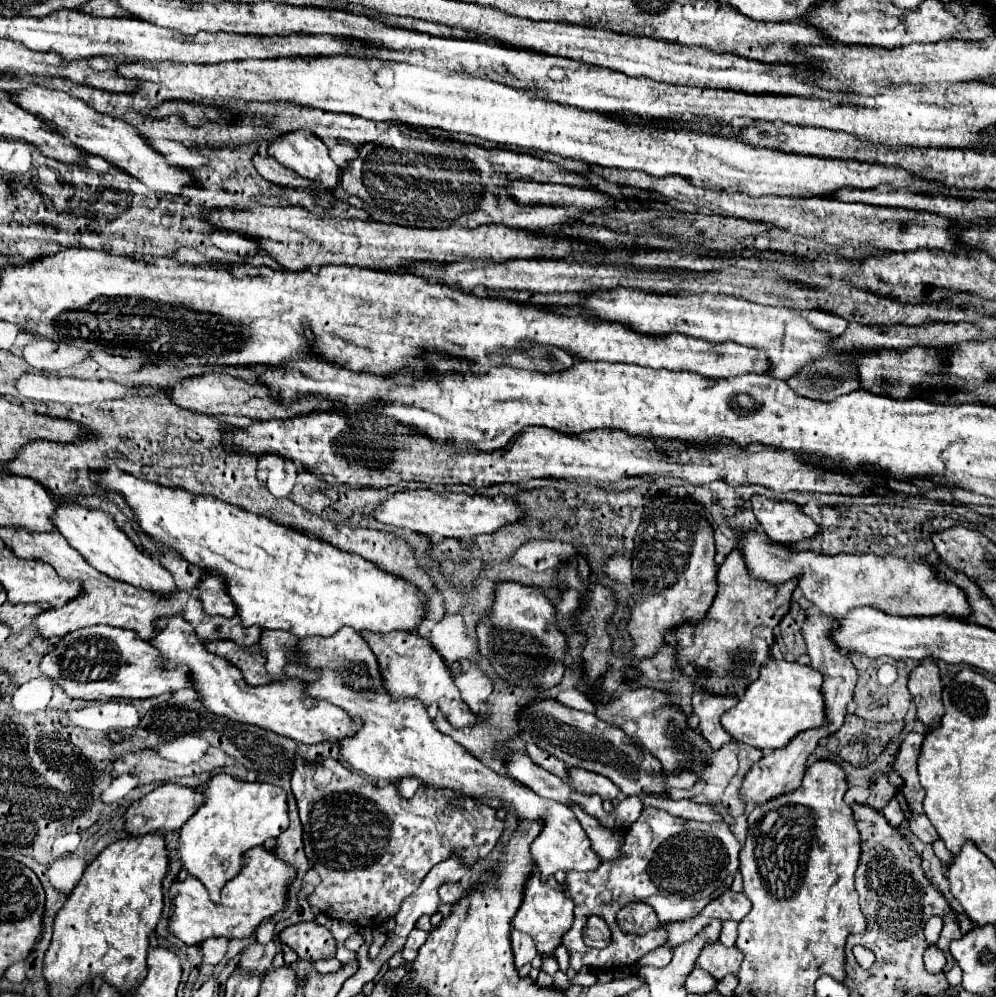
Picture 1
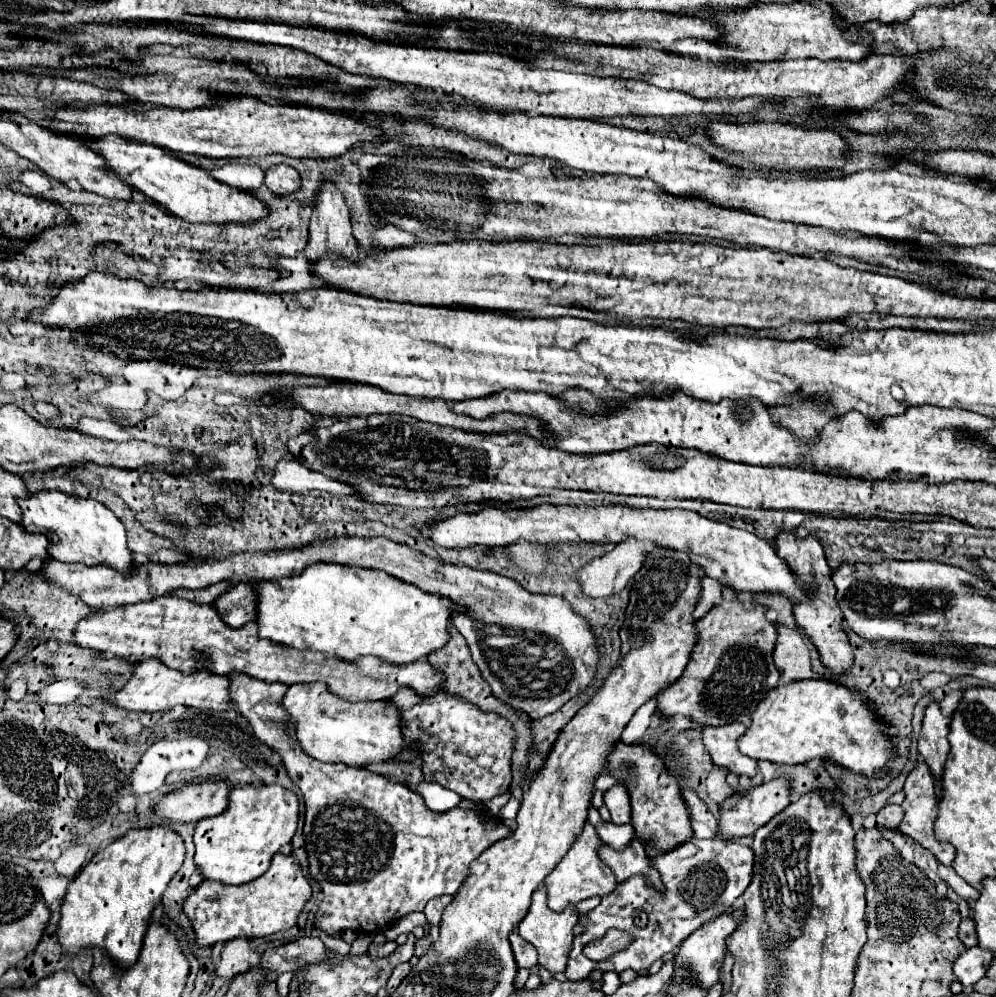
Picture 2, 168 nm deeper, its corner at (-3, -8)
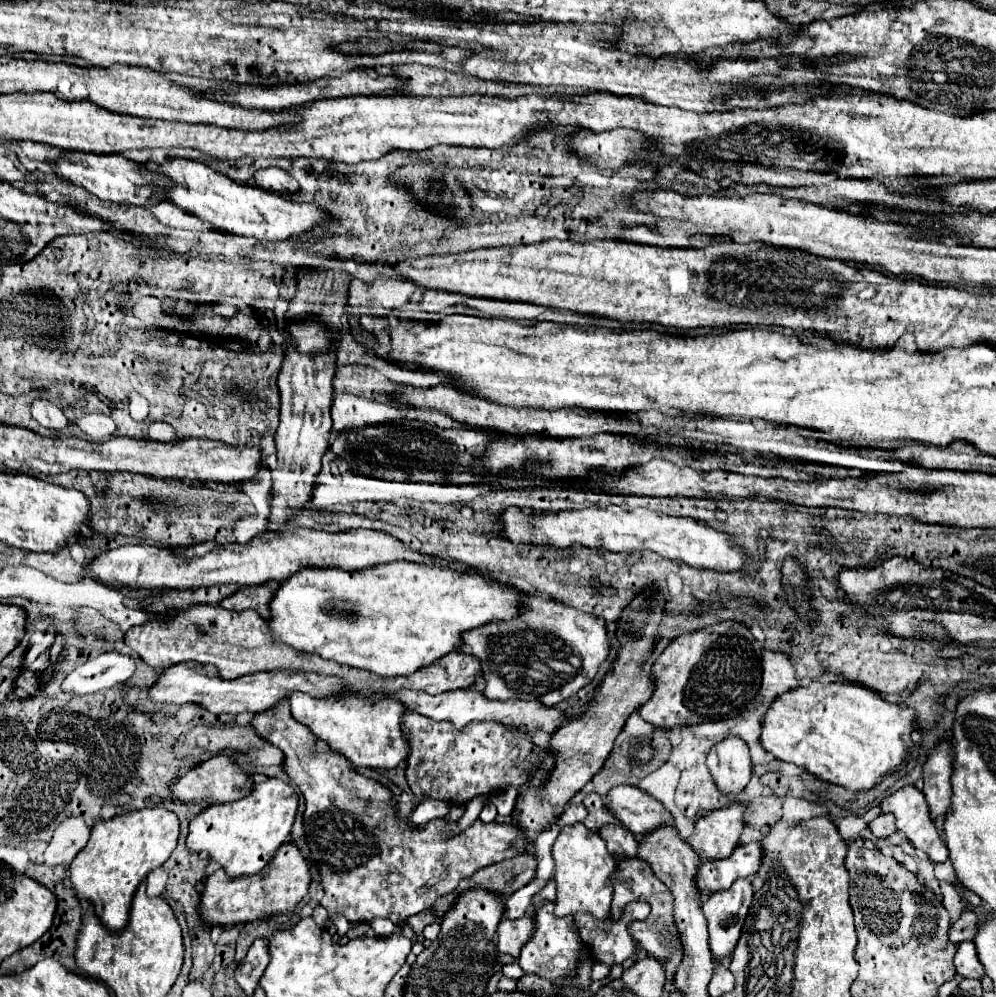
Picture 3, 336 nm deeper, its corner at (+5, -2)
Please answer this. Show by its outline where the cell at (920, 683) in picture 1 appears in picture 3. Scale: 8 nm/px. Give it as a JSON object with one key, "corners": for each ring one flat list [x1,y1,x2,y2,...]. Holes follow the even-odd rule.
{"corners":[[940,743,928,757,924,765,924,797,930,807,930,817,936,821,938,817,946,817,950,811,950,775,952,775,952,761,950,761,950,745]]}

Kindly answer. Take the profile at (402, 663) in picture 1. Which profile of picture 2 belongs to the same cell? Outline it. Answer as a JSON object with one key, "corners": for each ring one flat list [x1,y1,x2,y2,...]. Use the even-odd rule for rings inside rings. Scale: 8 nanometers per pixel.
{"corners":[[406,685,396,695,386,699,400,711,400,729,408,743,418,741,424,749,422,771,424,781,440,783,446,789,456,791,464,799,488,801,502,795,510,787,510,757,514,745,512,723,498,713,488,713,476,705,464,701,448,691,436,691,436,695,420,697]]}

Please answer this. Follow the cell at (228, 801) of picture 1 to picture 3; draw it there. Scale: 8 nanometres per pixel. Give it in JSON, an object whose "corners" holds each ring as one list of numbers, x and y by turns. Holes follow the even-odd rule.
{"corners":[[268,779,256,783,252,793,240,801,214,803,200,811,190,821,188,849,208,855,220,867,226,869,230,877,248,877,262,871,280,845,290,835,294,815,298,811,298,793,290,783,282,779]]}

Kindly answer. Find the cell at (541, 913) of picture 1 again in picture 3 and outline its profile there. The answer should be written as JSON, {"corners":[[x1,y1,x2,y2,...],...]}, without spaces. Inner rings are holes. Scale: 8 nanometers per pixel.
{"corners":[[546,903,538,913,536,913,536,935,530,939,526,947,522,947,522,953,518,957,520,967,524,969,524,975,536,975,548,981,554,981,558,977,572,977,578,971,582,955,582,941,580,933,572,921,572,927,566,919,558,919,554,915,554,903]]}

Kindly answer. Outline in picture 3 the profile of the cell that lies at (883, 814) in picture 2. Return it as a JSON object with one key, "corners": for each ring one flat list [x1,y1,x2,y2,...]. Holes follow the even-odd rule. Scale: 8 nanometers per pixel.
{"corners":[[882,813,880,817,876,817,876,819,870,823,870,829,872,829,874,837,886,839,886,837,890,837,890,835,896,833,896,819,894,819,894,815]]}

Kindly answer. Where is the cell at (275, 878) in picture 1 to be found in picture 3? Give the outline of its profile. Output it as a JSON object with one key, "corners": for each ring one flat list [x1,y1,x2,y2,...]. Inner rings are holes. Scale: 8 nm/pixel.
{"corners":[[284,843,276,859,272,859,272,863,256,875,232,879,226,875,224,869,218,869,214,875,206,877,206,883,204,883,206,889,200,897,200,915,208,925,228,927,228,925,252,923,260,917,292,911,296,903,306,895,310,881,312,881,310,865,302,857,300,849,294,843]]}

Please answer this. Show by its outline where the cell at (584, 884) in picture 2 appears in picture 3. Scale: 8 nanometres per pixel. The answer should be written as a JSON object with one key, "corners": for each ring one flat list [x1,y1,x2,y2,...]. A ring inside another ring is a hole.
{"corners":[[574,823,564,827,552,847,552,857,556,863,556,917,576,915,576,913,590,913,596,919,606,919,610,915,610,903,614,897,612,875,618,869,616,859,608,853,604,839,598,833,592,833,582,823]]}

